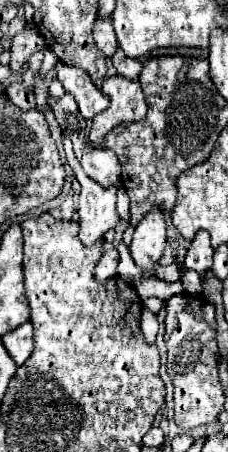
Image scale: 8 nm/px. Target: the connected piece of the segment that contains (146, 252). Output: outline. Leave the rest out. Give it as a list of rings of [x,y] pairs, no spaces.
[[[152,211],[140,221],[134,231],[130,253],[142,271],[154,271],[166,249],[166,223],[164,213]]]

